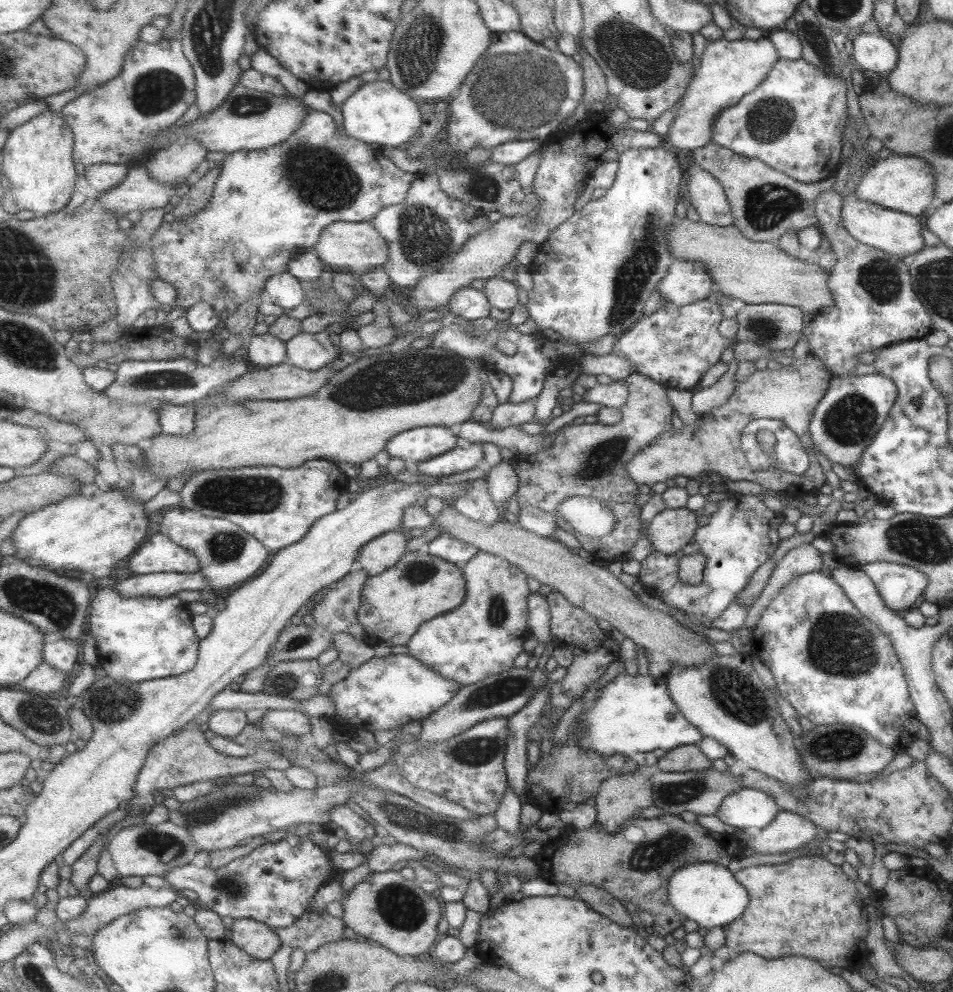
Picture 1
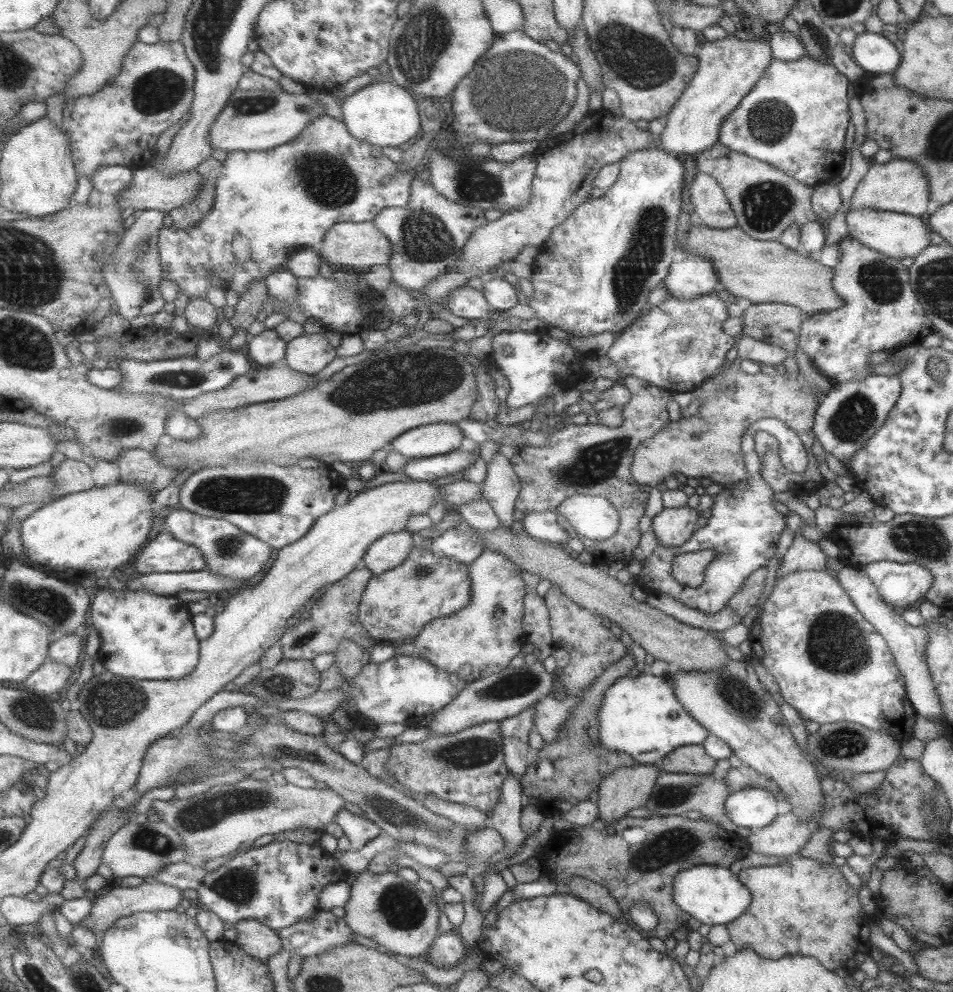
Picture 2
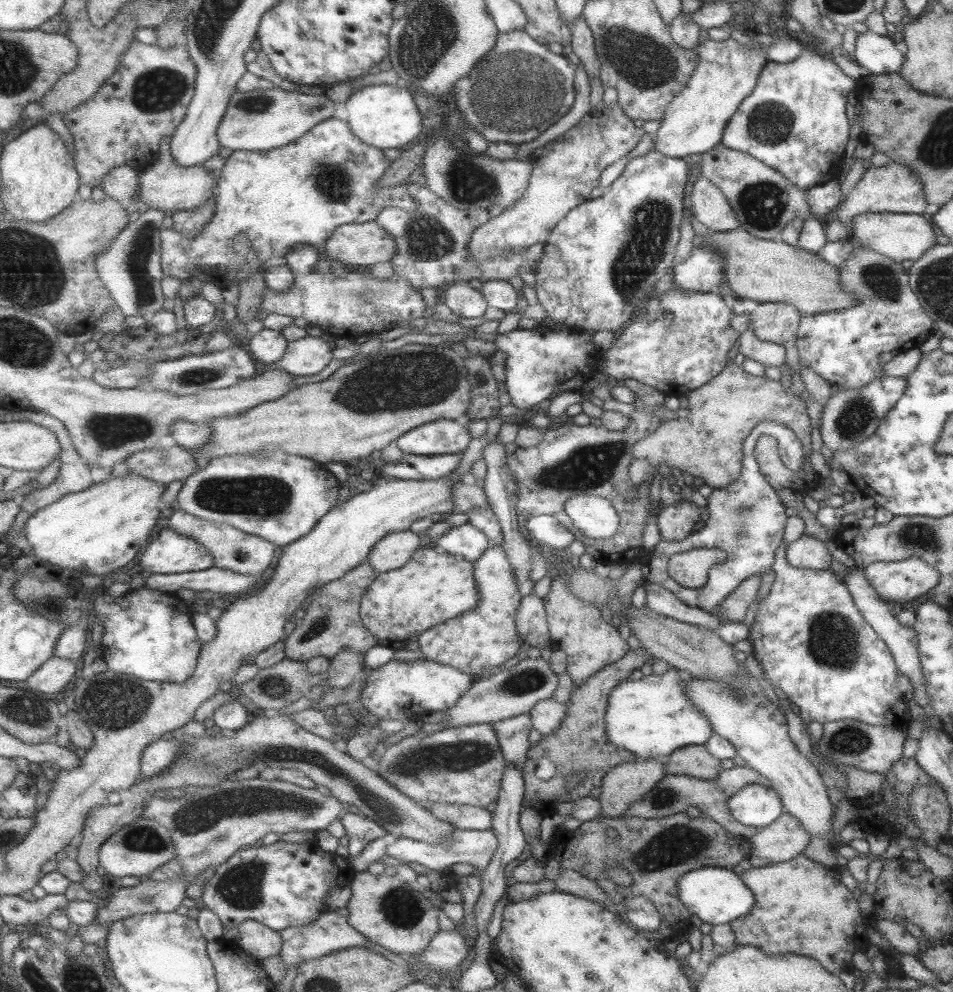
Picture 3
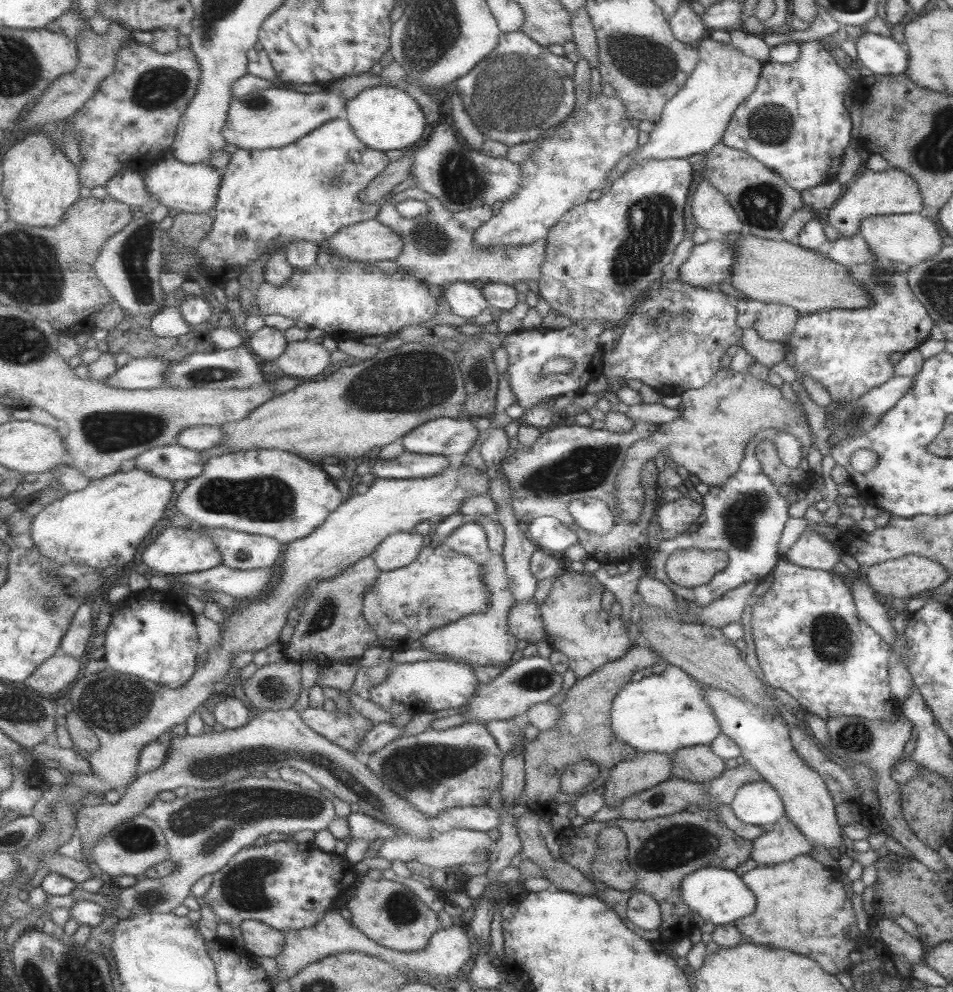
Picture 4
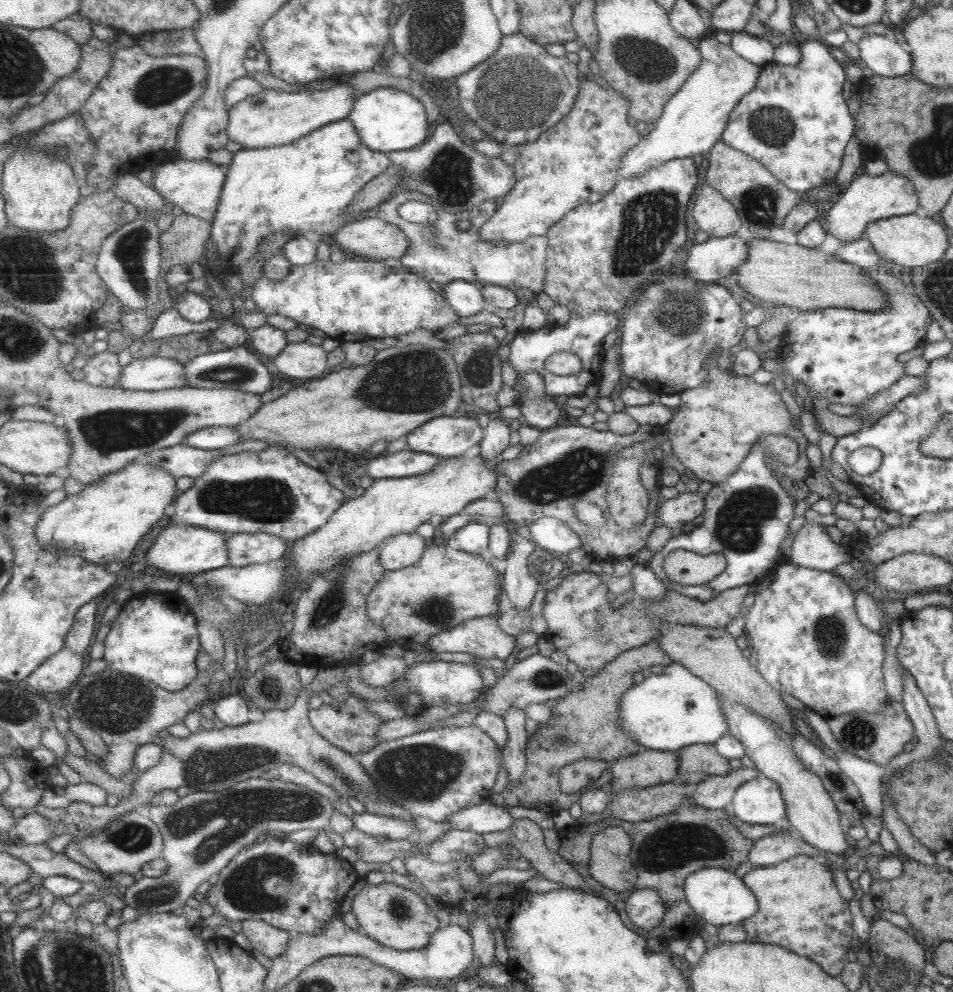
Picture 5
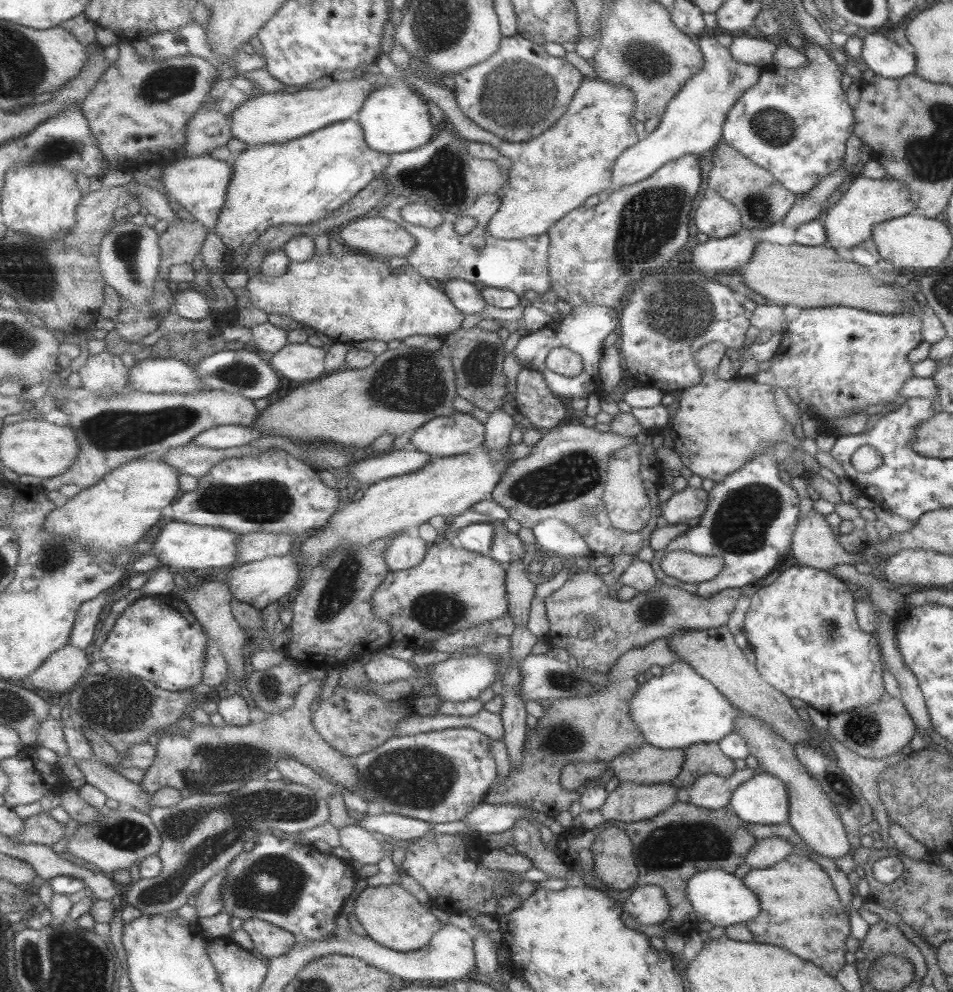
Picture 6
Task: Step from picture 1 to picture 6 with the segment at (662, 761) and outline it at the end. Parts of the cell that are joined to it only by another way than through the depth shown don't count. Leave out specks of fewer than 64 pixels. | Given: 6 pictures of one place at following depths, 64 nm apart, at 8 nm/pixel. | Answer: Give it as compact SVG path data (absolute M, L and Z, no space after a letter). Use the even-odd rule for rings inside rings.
M699 743L682 749L683 764L679 774L669 784L685 791L695 779L707 773L727 778L734 770L733 761L721 754L717 743Z

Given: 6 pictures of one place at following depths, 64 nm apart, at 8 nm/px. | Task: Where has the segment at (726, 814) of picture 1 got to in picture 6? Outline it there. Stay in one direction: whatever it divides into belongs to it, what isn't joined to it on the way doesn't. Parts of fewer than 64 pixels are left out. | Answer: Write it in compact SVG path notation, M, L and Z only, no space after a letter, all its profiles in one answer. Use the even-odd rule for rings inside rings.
M763 772L736 786L729 806L745 823L773 825L788 819L786 788L778 778Z

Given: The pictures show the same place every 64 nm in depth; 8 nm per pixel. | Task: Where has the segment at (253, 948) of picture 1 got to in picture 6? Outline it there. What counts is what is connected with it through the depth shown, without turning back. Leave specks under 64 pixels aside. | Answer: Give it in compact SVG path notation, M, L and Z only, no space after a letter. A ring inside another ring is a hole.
M263 919L243 920L242 928L251 935L256 948L269 960L286 955L296 943L294 932Z

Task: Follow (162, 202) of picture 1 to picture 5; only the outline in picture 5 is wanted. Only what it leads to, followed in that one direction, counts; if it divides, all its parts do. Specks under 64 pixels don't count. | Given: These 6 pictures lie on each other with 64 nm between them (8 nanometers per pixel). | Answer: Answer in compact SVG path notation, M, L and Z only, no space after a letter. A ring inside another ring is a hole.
M178 157L166 159L154 166L153 187L169 203L173 203L177 212L189 213L210 221L215 220L217 208L222 199L223 188L227 182L228 170L225 165L207 160L185 160Z

